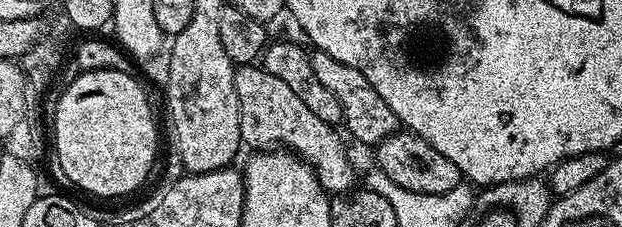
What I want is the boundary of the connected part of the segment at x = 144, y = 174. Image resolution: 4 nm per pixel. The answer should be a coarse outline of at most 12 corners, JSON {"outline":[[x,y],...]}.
{"outline":[[130,71],[75,76],[54,107],[58,167],[130,195],[158,155]]}

